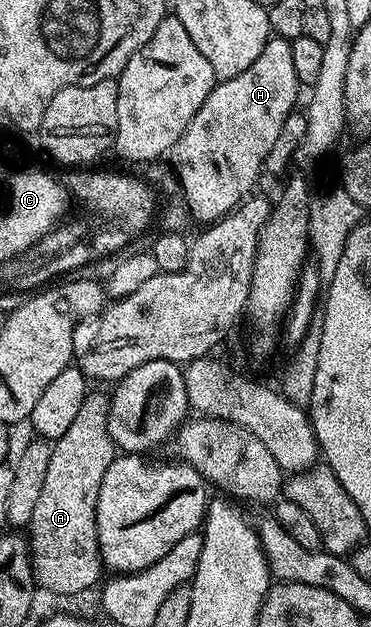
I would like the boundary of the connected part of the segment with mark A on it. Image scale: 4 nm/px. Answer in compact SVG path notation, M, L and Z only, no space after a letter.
M89 389L87 396L82 400L82 408L78 408L78 416L74 416L74 424L66 428L62 437L55 439L50 464L46 468L46 481L42 484L42 493L38 495L34 516L26 527L35 585L39 589L41 586L42 589L49 590L52 594L80 594L83 590L90 589L92 585L95 587L101 581L102 563L96 527L98 488L102 484L102 476L106 476L106 468L110 468L118 451L108 431L109 395L103 394L100 390L103 389Z

